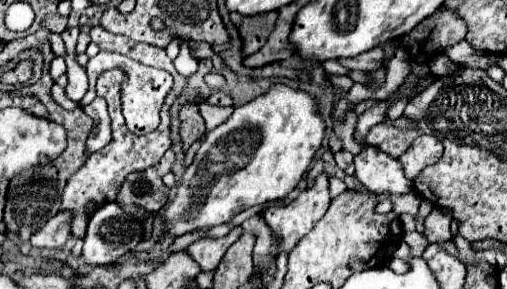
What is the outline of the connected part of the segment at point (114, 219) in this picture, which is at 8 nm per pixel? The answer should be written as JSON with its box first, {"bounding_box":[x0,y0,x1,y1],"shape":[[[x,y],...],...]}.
{"bounding_box":[83,202,149,264],"shape":[[[111,202],[101,206],[89,220],[87,232],[85,232],[85,244],[83,244],[83,260],[85,264],[111,264],[117,262],[123,254],[131,252],[143,238],[143,224],[139,218],[149,218],[149,214],[127,214],[121,204]]]}

